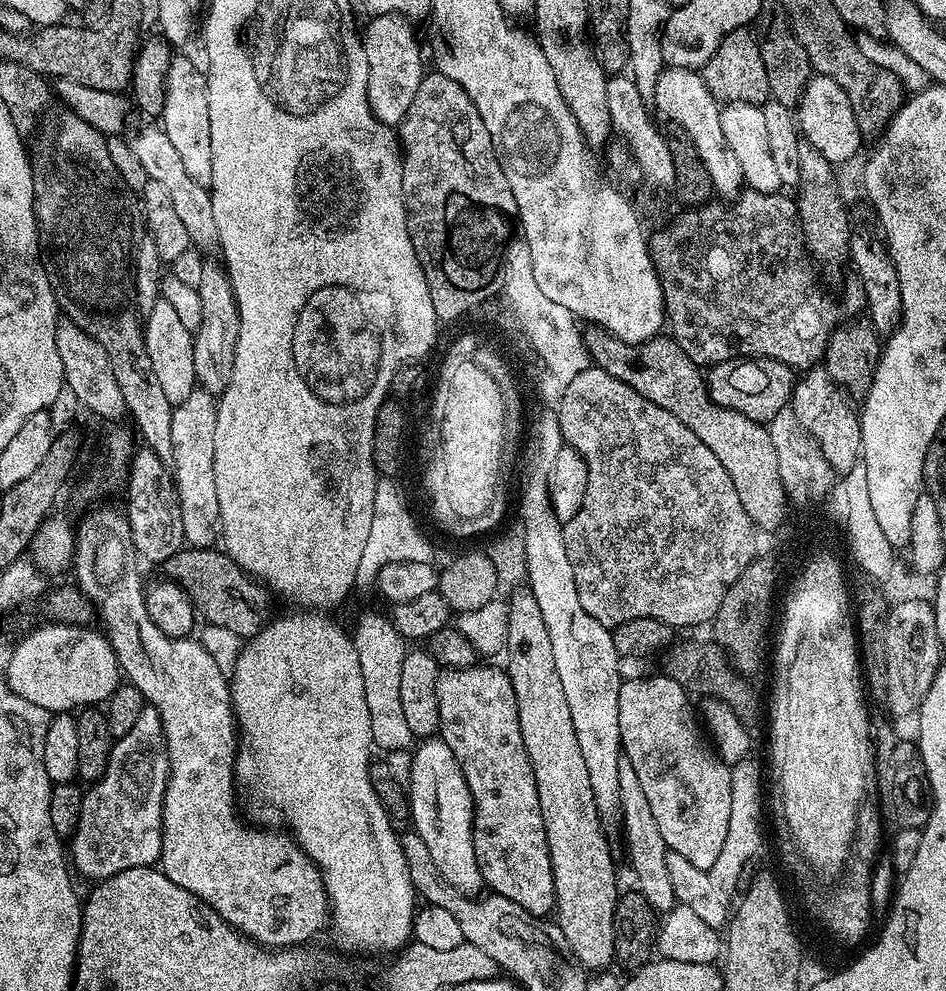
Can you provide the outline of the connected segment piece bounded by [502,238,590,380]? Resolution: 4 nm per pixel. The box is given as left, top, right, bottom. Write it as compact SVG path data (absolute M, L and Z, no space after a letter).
M523 238L513 239L504 249L502 266L506 270L507 290L511 295L511 304L515 304L517 313L523 319L524 327L535 341L536 348L543 353L549 368L552 368L561 379L573 380L575 376L582 374L582 370L590 366L590 361L578 318L570 310L566 310L566 306L558 306L558 302L553 302L551 298L546 298L546 294L542 294L538 282L534 282L530 246Z

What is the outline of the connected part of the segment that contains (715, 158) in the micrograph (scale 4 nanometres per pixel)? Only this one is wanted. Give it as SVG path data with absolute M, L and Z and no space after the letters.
M665 67L654 86L652 97L655 111L660 111L665 116L665 121L682 126L682 130L690 134L690 142L694 142L698 158L706 162L713 193L720 198L739 196L745 187L742 165L738 163L734 150L730 150L730 142L726 142L726 133L722 130L721 101L706 86L703 75L691 68Z

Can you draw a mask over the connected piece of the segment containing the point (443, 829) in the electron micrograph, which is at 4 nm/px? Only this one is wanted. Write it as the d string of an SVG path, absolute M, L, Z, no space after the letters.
M421 739L412 752L412 769L408 778L406 791L410 824L418 838L426 842L434 866L442 870L442 878L458 891L479 893L485 883L474 854L472 795L458 766L458 758L454 758L454 750L450 750L442 739Z

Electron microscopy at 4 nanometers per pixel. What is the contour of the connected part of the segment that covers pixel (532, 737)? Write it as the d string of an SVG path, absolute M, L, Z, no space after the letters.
M530 590L523 591L506 600L508 625L504 652L508 656L506 671L518 702L518 726L534 770L542 822L548 838L556 891L554 920L562 930L567 951L581 969L604 970L611 965L608 963L613 963L616 954L616 864L604 837L605 825L594 802L594 790L590 790L590 773L586 771L586 761L578 747L578 734L574 734L570 702L566 702L562 678L558 678L558 669L554 666L550 630L546 630L534 594Z

